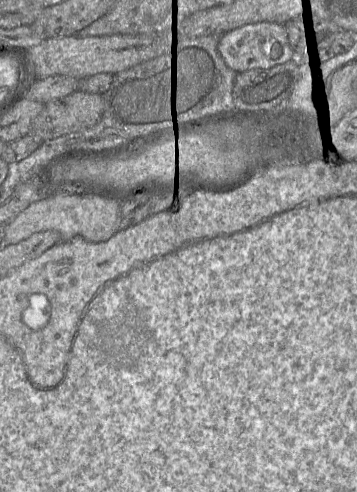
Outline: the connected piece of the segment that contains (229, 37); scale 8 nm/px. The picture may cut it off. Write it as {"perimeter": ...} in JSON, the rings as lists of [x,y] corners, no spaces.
{"perimeter":[[[252,23],[224,33],[218,51],[226,64],[238,73],[251,69],[270,69],[293,60],[294,48],[282,24]]]}

